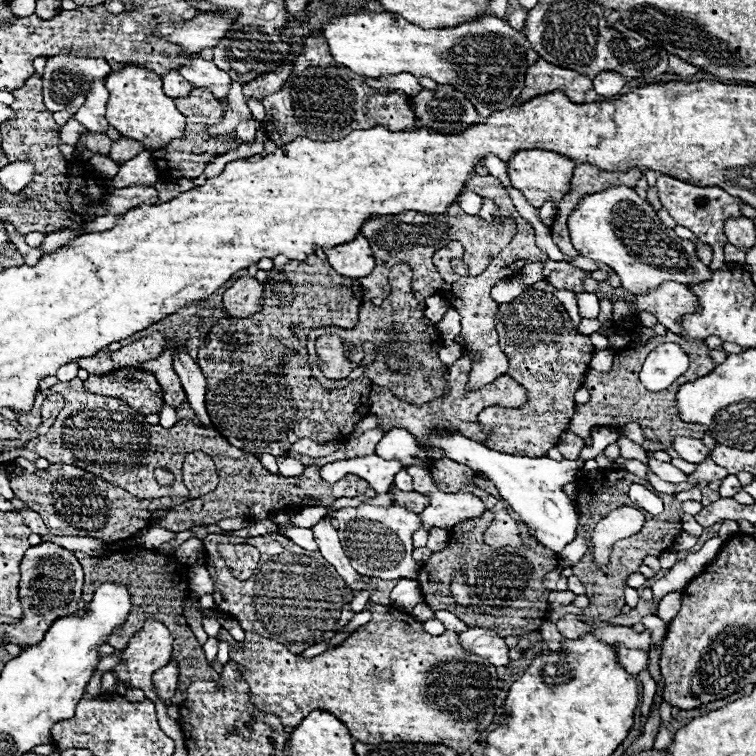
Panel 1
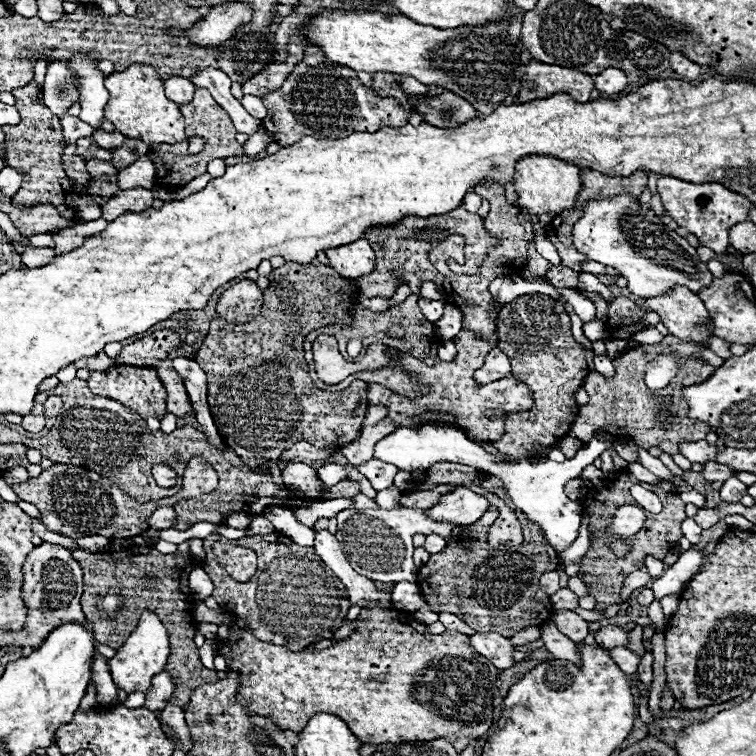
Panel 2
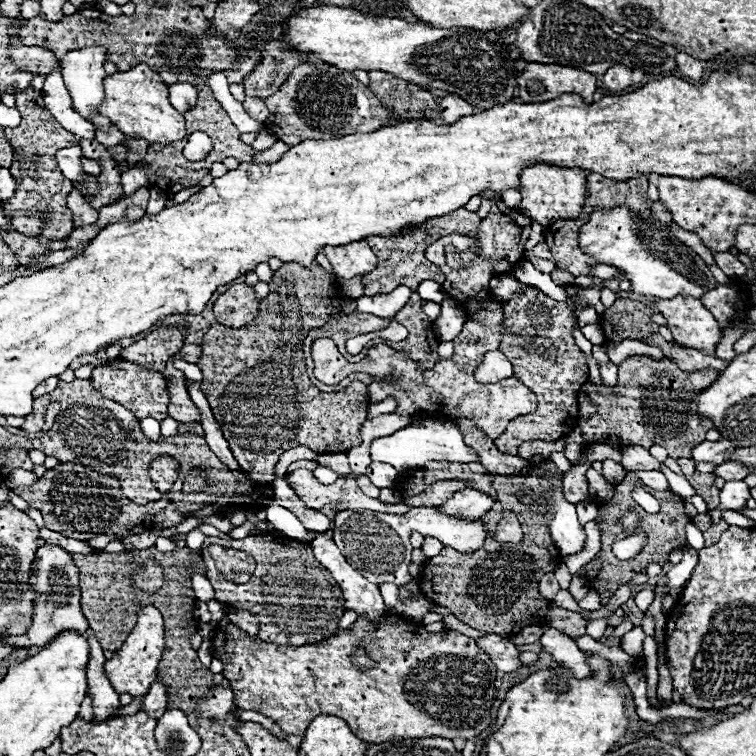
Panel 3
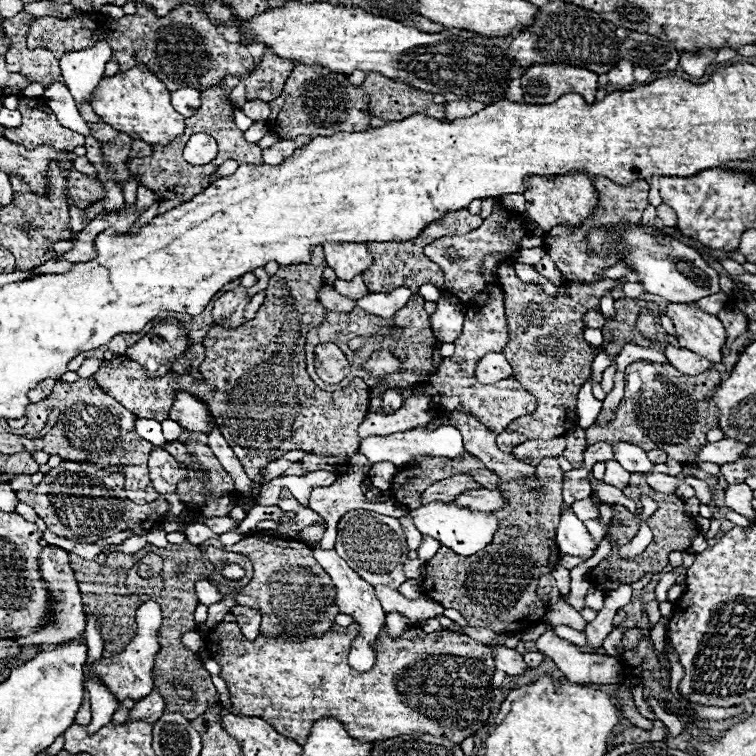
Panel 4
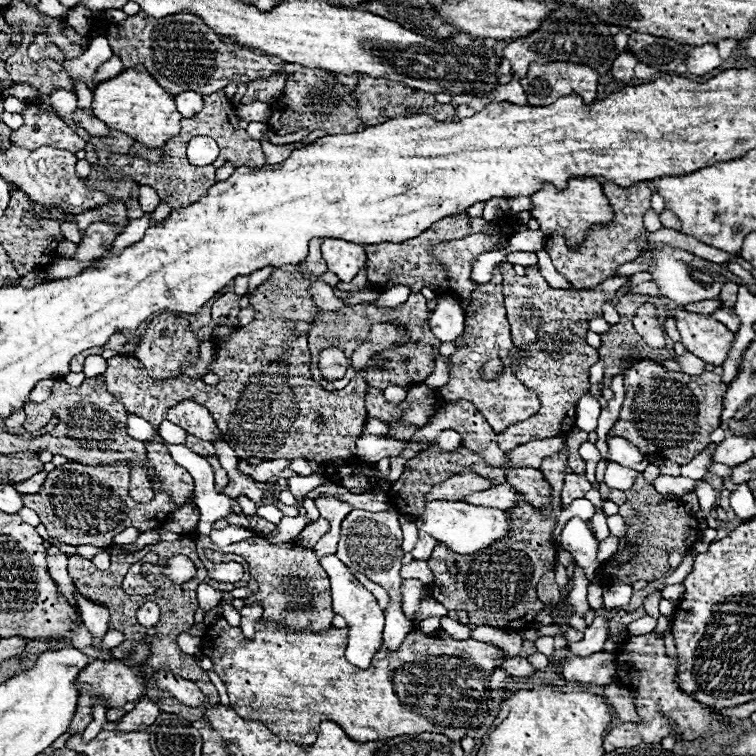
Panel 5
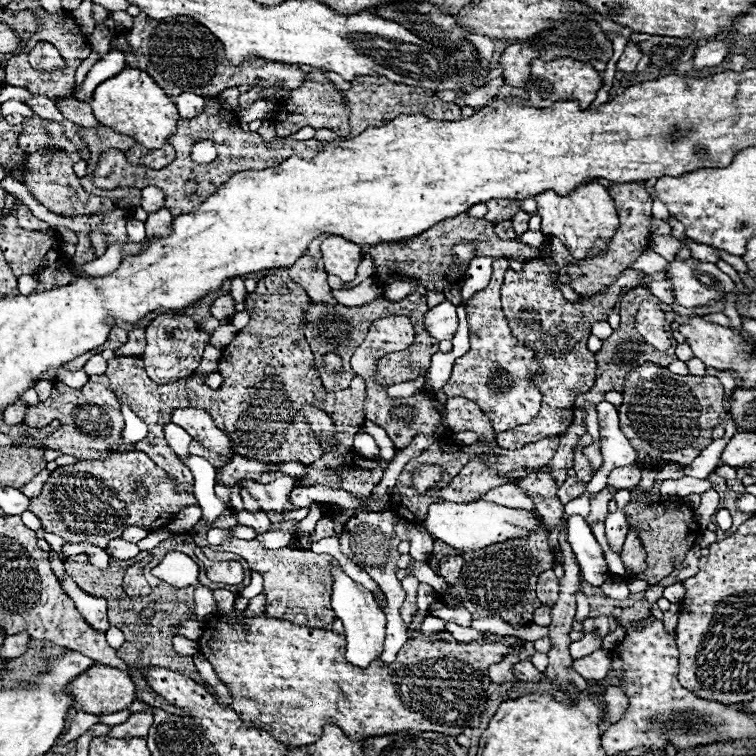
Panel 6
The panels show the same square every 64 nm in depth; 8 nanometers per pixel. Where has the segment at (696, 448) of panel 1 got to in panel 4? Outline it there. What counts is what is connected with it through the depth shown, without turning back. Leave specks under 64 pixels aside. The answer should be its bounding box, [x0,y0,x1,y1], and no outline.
[696,438,748,464]

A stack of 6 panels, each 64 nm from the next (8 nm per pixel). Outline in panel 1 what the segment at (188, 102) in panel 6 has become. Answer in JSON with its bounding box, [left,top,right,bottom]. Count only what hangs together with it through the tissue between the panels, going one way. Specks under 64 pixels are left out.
[162,70,192,98]

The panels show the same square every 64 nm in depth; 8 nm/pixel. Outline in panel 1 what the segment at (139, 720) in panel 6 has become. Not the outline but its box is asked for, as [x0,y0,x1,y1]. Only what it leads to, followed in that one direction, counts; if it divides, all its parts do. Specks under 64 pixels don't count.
[154,660,178,702]

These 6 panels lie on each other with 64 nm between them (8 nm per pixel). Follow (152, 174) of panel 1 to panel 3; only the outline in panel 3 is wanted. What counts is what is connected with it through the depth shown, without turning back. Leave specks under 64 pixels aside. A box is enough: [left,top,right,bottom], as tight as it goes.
[122,166,148,196]

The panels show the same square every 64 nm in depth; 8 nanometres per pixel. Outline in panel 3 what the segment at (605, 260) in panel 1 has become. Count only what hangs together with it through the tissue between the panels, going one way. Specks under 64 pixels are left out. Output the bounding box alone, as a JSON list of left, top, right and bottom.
[578,206,716,298]

